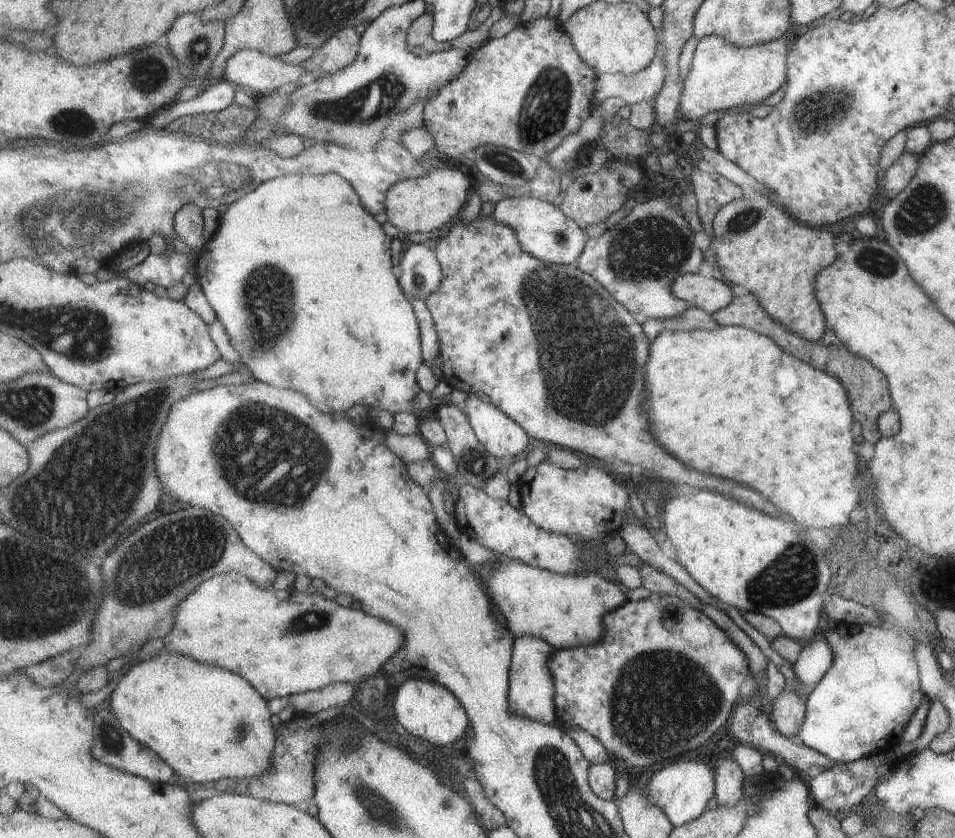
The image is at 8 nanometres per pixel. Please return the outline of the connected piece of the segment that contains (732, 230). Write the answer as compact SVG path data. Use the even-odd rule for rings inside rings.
M765 196L757 197L754 200L747 199L739 199L725 206L722 206L713 217L712 223L712 233L710 238L710 244L713 250L713 256L715 258L715 262L717 263L719 272L723 276L723 281L730 284L730 286L741 286L741 288L745 288L751 293L757 304L777 323L779 323L782 327L785 327L789 332L800 336L802 339L806 341L811 341L812 343L821 341L821 336L823 336L823 332L825 332L826 324L823 313L819 310L818 302L816 301L814 295L814 285L812 282L814 281L815 275L826 266L831 264L831 261L836 257L835 250L833 250L833 238L837 238L831 236L827 230L823 230L823 228L811 228L811 226L803 226L803 224L799 224L799 222L795 222L793 218L789 218L779 206L775 206L773 202L769 202Z

